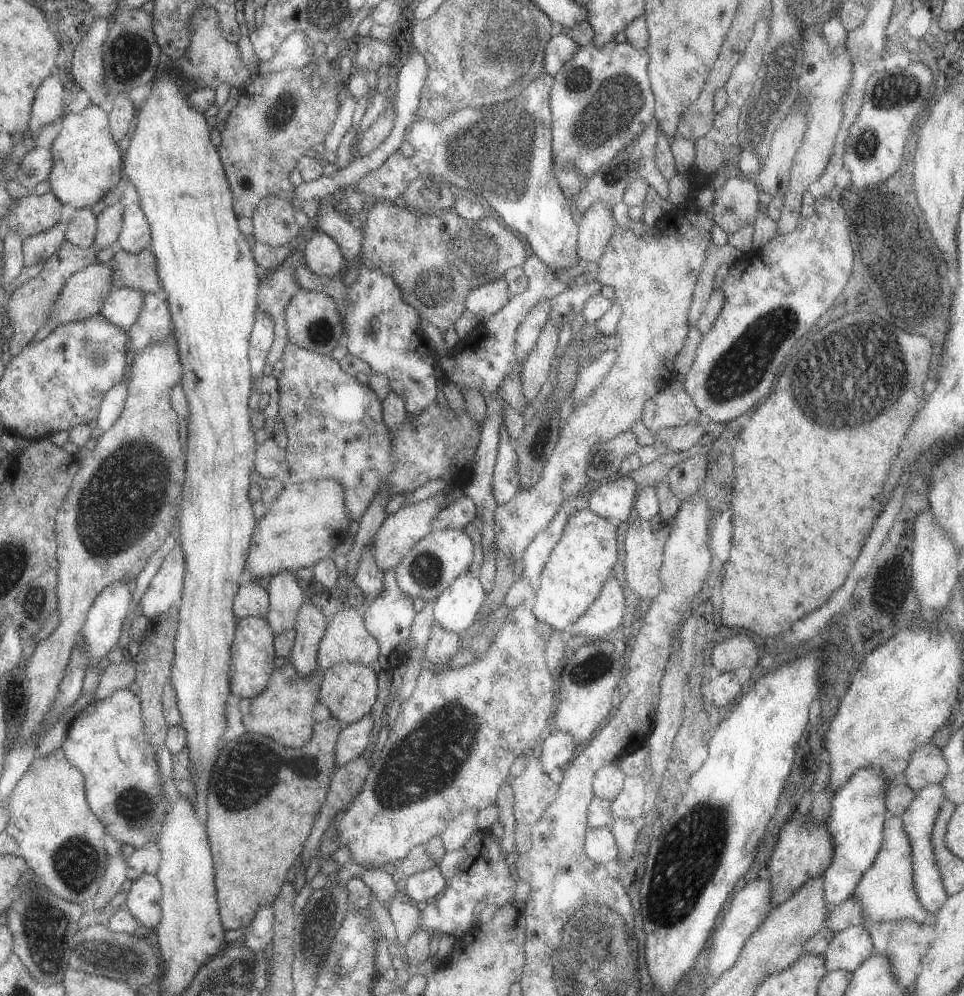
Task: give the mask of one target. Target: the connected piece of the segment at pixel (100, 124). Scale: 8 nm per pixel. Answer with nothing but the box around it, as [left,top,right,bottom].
[49,104,123,208]

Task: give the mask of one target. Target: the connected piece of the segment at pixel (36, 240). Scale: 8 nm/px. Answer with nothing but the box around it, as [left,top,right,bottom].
[23,222,65,266]

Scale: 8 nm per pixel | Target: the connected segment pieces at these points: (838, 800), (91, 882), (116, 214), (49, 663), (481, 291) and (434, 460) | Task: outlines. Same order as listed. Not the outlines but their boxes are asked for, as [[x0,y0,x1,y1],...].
[[823,770,889,910],[3,750,105,906],[93,202,123,254],[19,334,183,742],[465,276,509,318],[277,342,481,522]]

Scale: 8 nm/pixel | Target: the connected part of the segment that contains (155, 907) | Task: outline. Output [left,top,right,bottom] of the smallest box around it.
[123,874,161,928]

